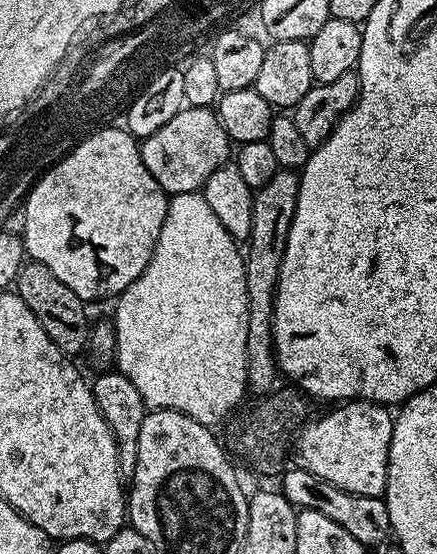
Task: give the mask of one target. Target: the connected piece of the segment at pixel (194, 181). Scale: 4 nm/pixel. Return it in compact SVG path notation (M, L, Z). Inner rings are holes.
M186 105L178 115L171 117L171 121L167 121L167 125L148 135L140 144L140 149L143 165L147 165L151 177L155 177L161 188L174 196L201 191L207 177L211 177L215 169L226 166L228 159L225 158L231 155L231 140L213 107Z

